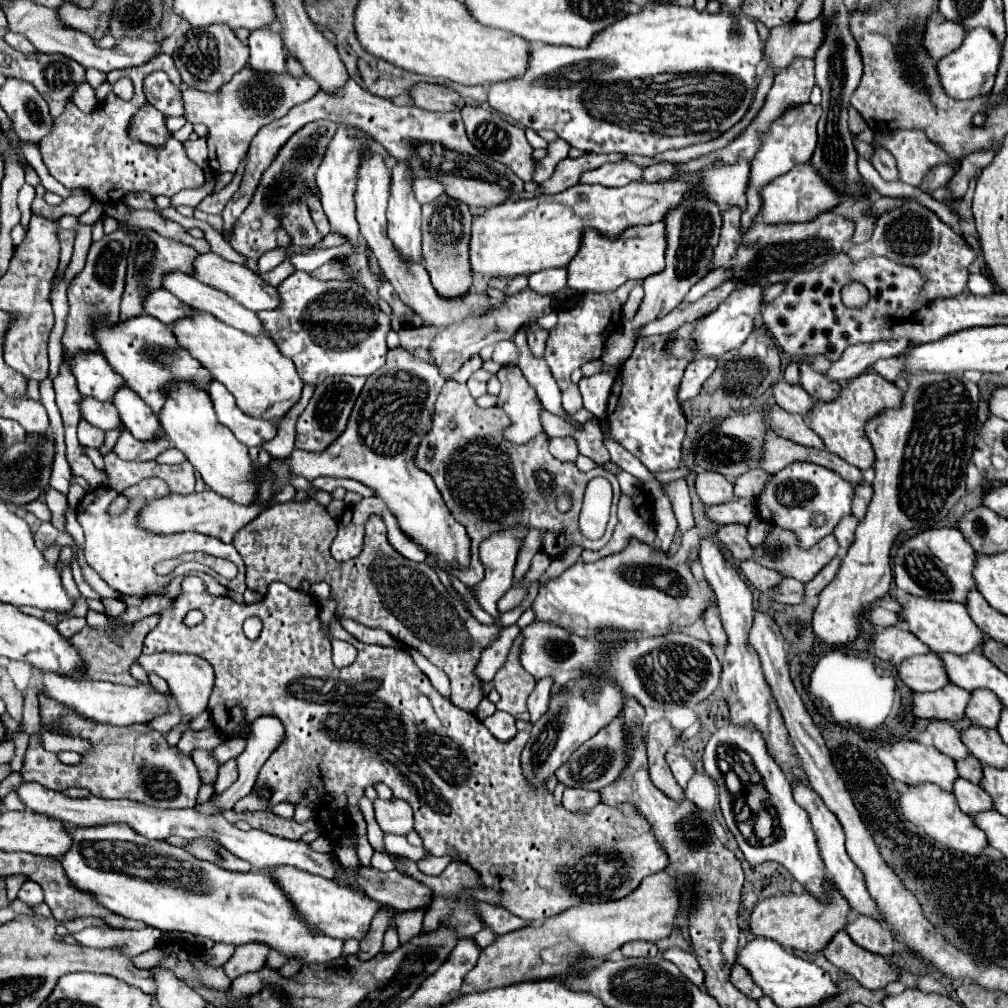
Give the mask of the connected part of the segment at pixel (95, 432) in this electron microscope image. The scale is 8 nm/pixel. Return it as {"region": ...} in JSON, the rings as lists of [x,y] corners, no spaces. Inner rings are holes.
{"region":[[[80,421],[80,427],[78,427],[78,439],[84,447],[102,447],[104,443],[104,431],[92,427],[88,421]]]}

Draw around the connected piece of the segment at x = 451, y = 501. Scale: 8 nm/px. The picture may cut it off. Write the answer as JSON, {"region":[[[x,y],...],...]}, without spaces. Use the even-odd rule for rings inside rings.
{"region":[[[448,381],[436,399],[432,427],[426,433],[426,439],[422,439],[414,457],[414,465],[426,471],[434,479],[454,519],[466,527],[472,545],[470,567],[464,571],[452,569],[450,575],[460,579],[468,587],[476,587],[482,581],[484,567],[478,561],[478,545],[498,527],[500,529],[510,525],[540,527],[544,551],[548,555],[558,557],[566,553],[566,547],[570,543],[580,543],[584,549],[598,551],[598,547],[604,547],[604,543],[608,543],[616,525],[616,503],[620,497],[620,487],[618,487],[618,479],[612,473],[604,471],[602,467],[594,467],[588,473],[580,473],[574,463],[560,463],[550,455],[544,435],[540,435],[540,439],[534,439],[528,445],[506,443],[504,439],[496,437],[502,435],[502,429],[506,425],[510,425],[510,417],[500,407],[482,409],[474,403],[466,385]],[[450,421],[458,423],[456,429],[448,427]],[[428,443],[436,443],[434,459],[424,457],[424,451],[428,451]],[[594,477],[606,477],[610,479],[612,485],[616,485],[612,515],[606,533],[600,537],[600,541],[588,541],[578,527],[578,513],[580,513],[584,489],[588,481]],[[564,491],[570,491],[574,499],[574,507],[568,513],[558,513],[556,499]]]}

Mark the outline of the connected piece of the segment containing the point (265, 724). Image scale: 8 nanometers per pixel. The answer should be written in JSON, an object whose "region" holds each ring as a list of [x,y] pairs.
{"region":[[[262,715],[252,723],[252,737],[248,739],[246,751],[238,757],[238,781],[218,795],[214,803],[204,803],[198,807],[198,811],[206,813],[218,813],[222,809],[232,809],[236,801],[246,797],[260,773],[260,767],[270,757],[270,753],[280,745],[284,739],[284,727],[278,717],[274,715]]]}

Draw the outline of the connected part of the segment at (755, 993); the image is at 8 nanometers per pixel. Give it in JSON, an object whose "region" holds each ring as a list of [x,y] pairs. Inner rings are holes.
{"region":[[[738,963],[732,967],[732,983],[734,983],[736,989],[740,989],[744,995],[748,995],[748,997],[752,997],[752,999],[756,999],[756,1001],[764,995],[764,991],[752,981],[748,969],[746,969],[746,967],[740,967]]]}

